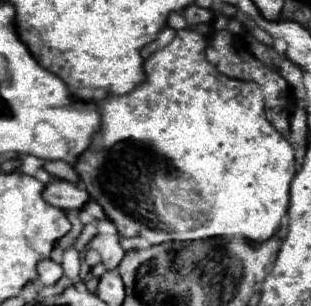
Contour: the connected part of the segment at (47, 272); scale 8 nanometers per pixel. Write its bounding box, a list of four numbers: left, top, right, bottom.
[36,259,62,285]

